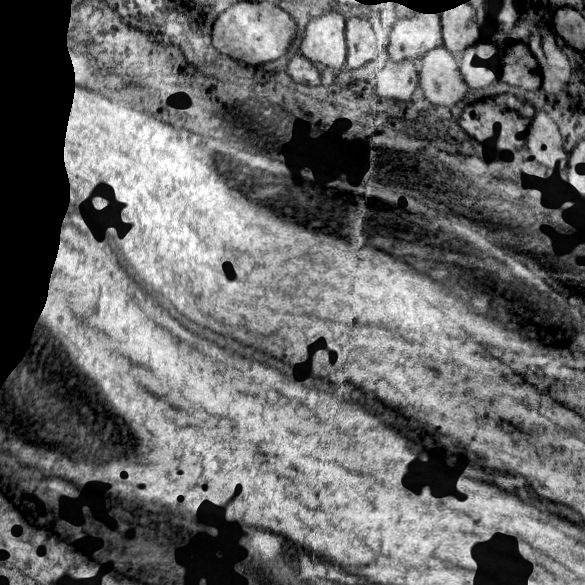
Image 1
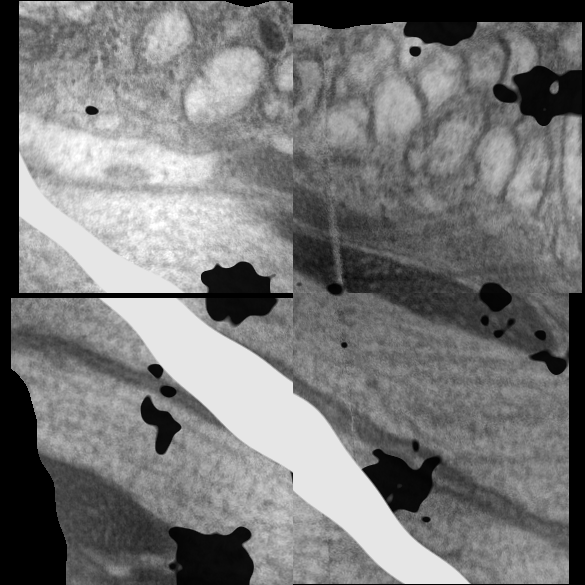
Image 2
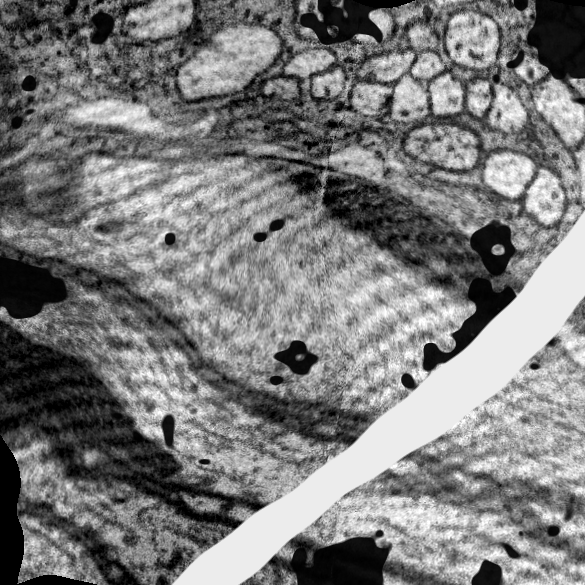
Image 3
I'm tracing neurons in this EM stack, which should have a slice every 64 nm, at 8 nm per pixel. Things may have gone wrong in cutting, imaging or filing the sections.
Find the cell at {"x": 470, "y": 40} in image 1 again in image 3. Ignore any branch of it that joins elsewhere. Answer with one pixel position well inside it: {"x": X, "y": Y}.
{"x": 428, "y": 66}

